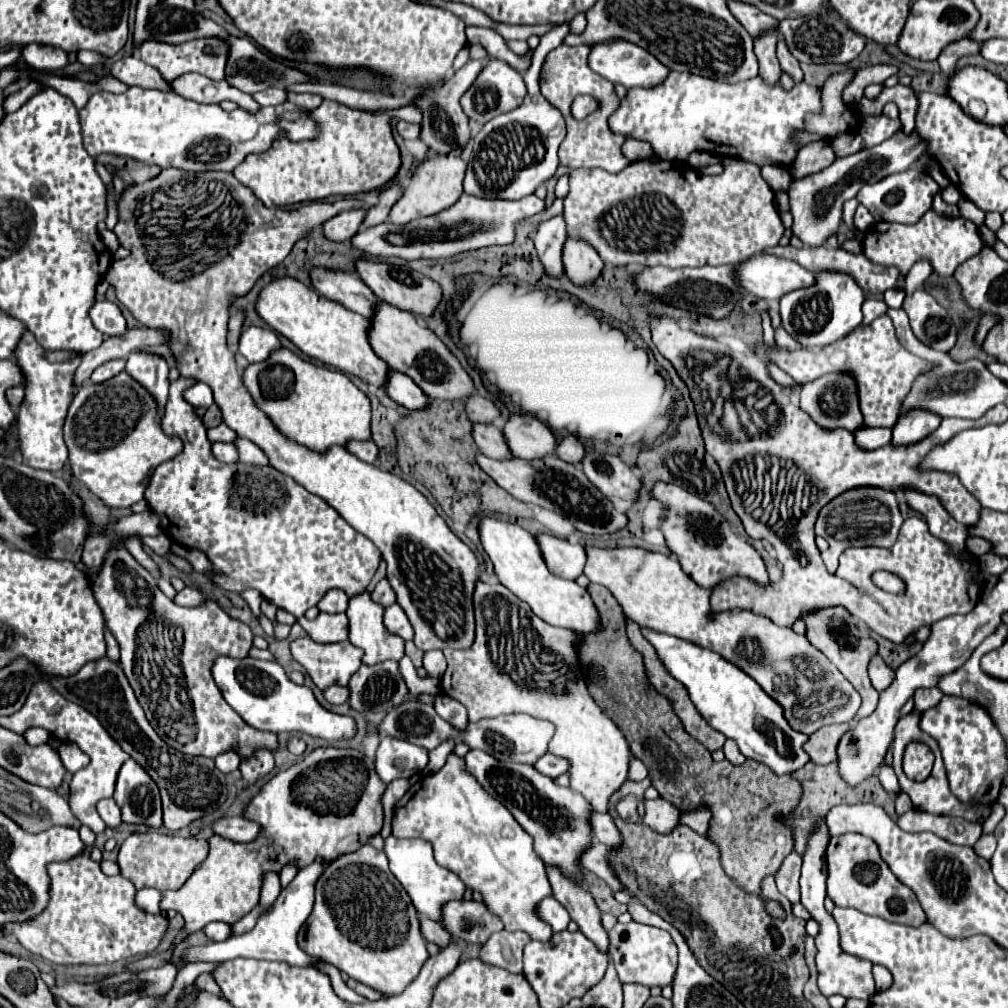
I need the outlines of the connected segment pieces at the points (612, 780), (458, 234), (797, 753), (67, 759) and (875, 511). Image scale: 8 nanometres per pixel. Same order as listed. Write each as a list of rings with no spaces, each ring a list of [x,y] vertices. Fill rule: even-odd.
[[[486,582],[476,584],[474,592],[476,612],[476,640],[466,652],[452,648],[444,650],[448,670],[442,676],[442,694],[464,704],[468,710],[468,722],[478,722],[486,716],[498,714],[530,714],[540,720],[548,720],[556,726],[556,734],[550,740],[548,752],[566,756],[570,760],[570,788],[580,792],[596,812],[608,812],[608,798],[628,780],[630,746],[616,722],[596,704],[588,692],[588,684],[580,674],[580,644],[584,636],[574,630],[556,628],[540,620],[526,602],[518,600],[504,586],[490,586]]]
[[[462,194],[460,200],[436,214],[436,216],[426,216],[420,220],[412,220],[410,224],[404,226],[394,226],[394,224],[380,224],[372,226],[368,230],[360,230],[352,238],[352,248],[374,256],[374,258],[406,258],[406,260],[420,260],[420,258],[448,258],[456,256],[468,250],[478,250],[484,246],[502,246],[510,244],[514,240],[514,226],[546,208],[544,200],[540,200],[536,194],[528,196],[524,200],[508,202],[508,200],[478,200],[476,196]]]
[[[642,628],[644,636],[656,648],[660,660],[666,664],[668,672],[686,686],[694,706],[700,710],[702,718],[726,738],[732,738],[746,758],[766,764],[774,774],[792,774],[800,770],[810,756],[804,750],[808,736],[796,732],[784,718],[782,706],[770,698],[756,680],[736,668],[732,662],[724,660],[720,654],[700,648],[692,642],[656,634]]]
[[[64,742],[58,750],[60,754],[60,760],[64,764],[64,768],[70,772],[70,774],[76,774],[80,768],[88,766],[88,756],[84,756],[84,752],[80,752],[80,748],[72,742]]]
[[[860,486],[842,492],[820,510],[816,520],[816,534],[826,538],[830,544],[828,548],[830,556],[826,556],[824,560],[826,568],[834,572],[838,566],[838,554],[848,546],[882,546],[882,548],[892,546],[896,542],[902,522],[904,518],[898,512],[898,502],[892,490],[878,488],[878,486],[872,488]]]

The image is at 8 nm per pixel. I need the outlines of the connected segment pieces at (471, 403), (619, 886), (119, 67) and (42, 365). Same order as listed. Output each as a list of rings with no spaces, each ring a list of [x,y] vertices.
[[[478,394],[468,398],[466,412],[468,412],[468,418],[476,424],[492,424],[492,422],[498,422],[500,418],[500,410],[496,408],[496,404]]]
[[[596,842],[592,850],[588,848],[588,852],[584,852],[582,864],[584,864],[586,870],[590,870],[596,876],[600,876],[602,880],[606,880],[606,884],[612,886],[614,892],[622,892],[624,890],[624,884],[620,880],[616,880],[616,874],[614,874],[612,866],[610,866],[608,854],[610,854],[610,848],[604,848],[604,844]]]
[[[126,56],[110,62],[110,74],[128,86],[170,90],[168,82],[160,76],[160,72],[156,72],[156,68],[142,62],[138,56]]]
[[[28,332],[24,340],[20,342],[20,352],[16,352],[16,362],[26,374],[26,398],[20,406],[18,418],[16,418],[16,436],[20,442],[20,456],[22,464],[36,468],[36,470],[48,470],[48,472],[60,472],[64,462],[68,460],[68,450],[62,438],[62,426],[66,418],[66,410],[74,398],[74,384],[72,374],[76,366],[80,364],[80,354],[64,364],[50,364],[44,360],[44,348],[36,344],[34,336]]]

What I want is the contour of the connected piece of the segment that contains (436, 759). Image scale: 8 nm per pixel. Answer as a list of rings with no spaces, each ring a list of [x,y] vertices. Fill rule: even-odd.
[[[448,738],[448,740],[444,740],[438,748],[434,748],[432,752],[430,752],[430,762],[428,762],[428,766],[424,768],[424,774],[430,774],[430,772],[436,772],[436,770],[440,770],[442,766],[444,766],[444,762],[446,762],[446,756],[450,754],[450,750],[454,748],[454,740],[452,738]]]

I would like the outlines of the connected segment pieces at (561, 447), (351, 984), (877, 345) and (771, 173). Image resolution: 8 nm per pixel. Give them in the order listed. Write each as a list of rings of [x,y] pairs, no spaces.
[[[564,436],[558,444],[558,458],[562,458],[564,462],[570,464],[580,464],[584,460],[584,446],[576,436]]]
[[[348,980],[346,982],[348,984],[348,988],[352,988],[352,990],[356,990],[358,994],[362,994],[362,996],[366,996],[368,1000],[376,1000],[376,998],[384,998],[380,992],[374,992],[372,988],[368,988],[368,986],[364,986],[364,984],[360,984],[360,982],[356,982],[356,980]]]
[[[888,316],[876,318],[872,324],[862,326],[862,328],[858,328],[856,332],[850,332],[848,338],[838,340],[836,344],[824,348],[822,352],[812,352],[812,350],[786,352],[786,350],[780,350],[780,348],[774,348],[774,350],[760,348],[760,350],[764,350],[764,354],[756,354],[756,356],[752,358],[752,378],[756,378],[756,380],[770,380],[770,378],[768,378],[768,362],[778,364],[784,372],[794,378],[796,384],[808,384],[808,382],[804,382],[804,380],[810,380],[810,382],[812,382],[812,380],[824,376],[826,372],[830,372],[830,368],[833,368],[833,371],[840,372],[846,370],[846,374],[850,374],[852,378],[856,379],[860,410],[862,410],[862,416],[864,416],[864,424],[866,424],[866,426],[886,426],[886,428],[894,426],[894,422],[896,422],[896,418],[898,418],[898,410],[900,410],[906,394],[910,391],[916,374],[928,372],[930,368],[934,366],[932,362],[926,362],[911,354],[898,342],[898,338],[896,338],[896,334],[894,334],[894,324],[892,324],[892,320],[890,320]]]
[[[762,166],[762,176],[774,188],[774,192],[780,188],[788,188],[788,180],[792,180],[790,172],[780,172],[780,168],[776,166]]]

